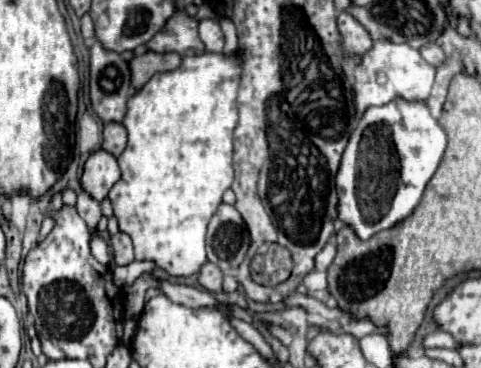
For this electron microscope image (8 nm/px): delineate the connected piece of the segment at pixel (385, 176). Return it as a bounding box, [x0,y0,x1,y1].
[336,101,446,239]

